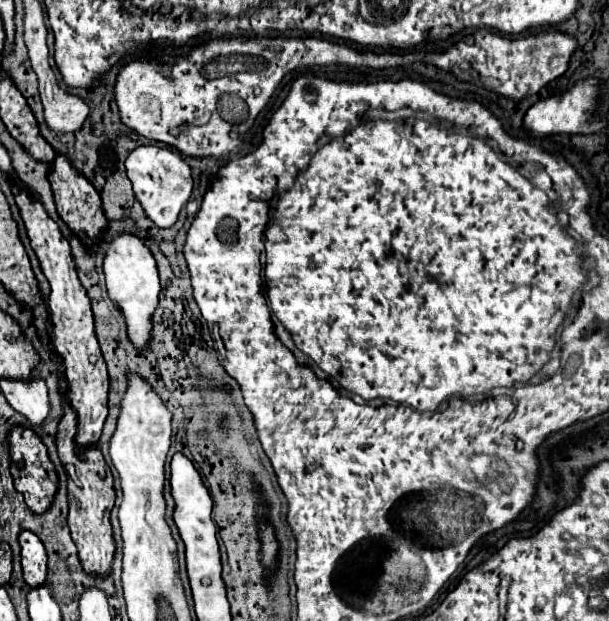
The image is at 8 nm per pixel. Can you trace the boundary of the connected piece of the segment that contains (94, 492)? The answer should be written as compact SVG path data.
M66 406L64 418L60 420L60 428L56 434L56 446L58 446L58 454L64 460L64 464L74 468L74 476L68 476L68 500L70 500L68 526L72 532L72 540L78 546L78 558L86 574L96 576L96 578L106 578L112 572L112 560L116 552L116 542L114 542L112 526L110 526L110 510L116 498L114 476L98 448L84 450L78 454L78 446L74 442L76 424L78 422L76 422L74 410Z

